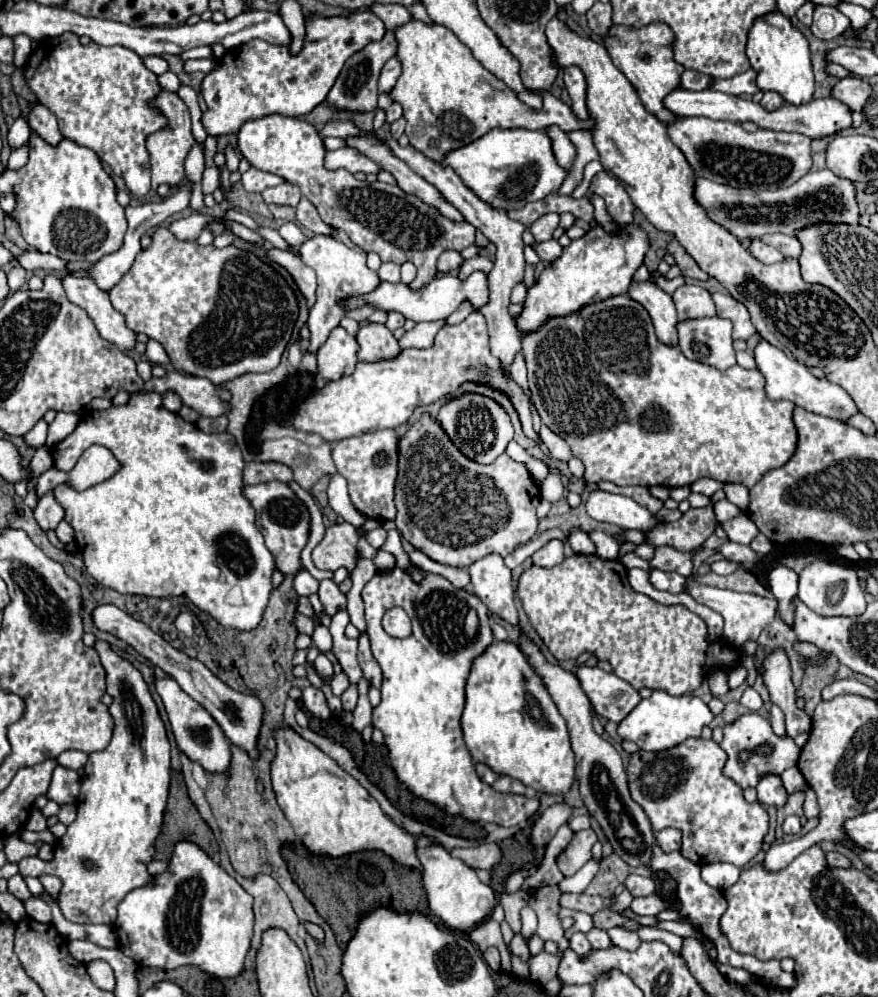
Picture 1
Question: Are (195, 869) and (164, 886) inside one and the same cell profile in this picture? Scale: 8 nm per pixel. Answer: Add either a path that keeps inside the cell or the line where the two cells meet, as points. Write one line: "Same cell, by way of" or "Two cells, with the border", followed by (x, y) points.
Same cell, by way of (179, 877)

